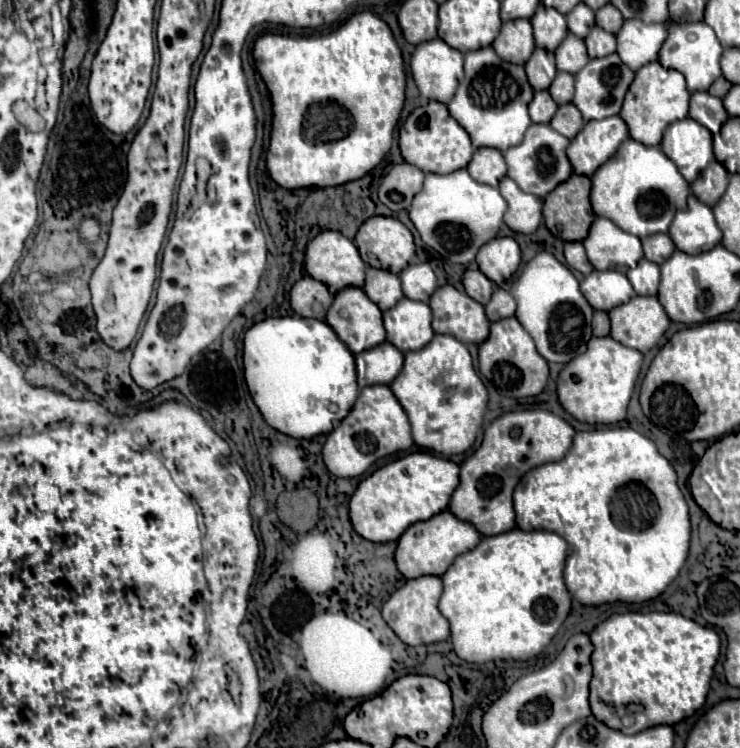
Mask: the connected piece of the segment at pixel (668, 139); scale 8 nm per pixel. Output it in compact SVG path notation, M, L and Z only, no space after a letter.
M690 118L670 124L660 146L678 164L678 170L688 182L714 160L710 130Z

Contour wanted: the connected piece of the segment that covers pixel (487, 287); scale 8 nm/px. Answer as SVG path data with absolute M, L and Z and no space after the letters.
M468 268L462 276L462 284L464 284L464 290L470 298L478 300L480 304L488 304L494 286L478 268Z

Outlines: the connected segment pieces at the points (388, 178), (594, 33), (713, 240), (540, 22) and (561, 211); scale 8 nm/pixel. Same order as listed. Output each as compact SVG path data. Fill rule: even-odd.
M396 164L382 180L378 198L392 212L408 210L412 198L422 190L424 172L412 164Z
M594 26L590 30L590 34L586 36L586 46L588 46L588 56L590 58L602 58L602 56L608 56L608 54L614 54L616 52L616 36Z
M690 194L688 208L674 216L668 236L674 240L678 250L690 254L708 252L722 240L722 232L714 220L712 208L702 204L694 194Z
M538 6L536 14L532 16L532 26L534 26L534 40L538 48L544 50L556 50L558 44L566 38L568 28L566 28L566 18L564 14L556 12L554 8Z
M572 174L544 198L544 222L548 230L566 242L584 240L592 220L588 176Z

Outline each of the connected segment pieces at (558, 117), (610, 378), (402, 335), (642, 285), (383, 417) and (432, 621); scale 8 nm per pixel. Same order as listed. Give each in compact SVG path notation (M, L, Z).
M564 104L564 106L558 106L554 118L550 120L550 126L562 136L574 138L584 128L584 120L574 104Z
M590 338L588 350L570 364L566 364L558 376L558 400L562 408L576 420L586 424L616 424L626 418L626 408L642 368L642 352L618 344L614 338Z
M402 298L394 308L384 312L384 328L388 332L386 340L402 352L420 350L434 338L430 320L432 314L428 304Z
M642 258L636 268L628 272L628 280L634 286L634 292L640 296L656 296L660 284L660 268L658 264L650 264L650 260Z
M376 384L360 390L360 396L338 428L334 428L322 448L326 468L340 478L356 478L364 474L376 460L394 454L398 450L408 450L412 446L412 430L404 408L398 404L390 386Z
M420 576L418 580L408 580L402 588L398 588L382 608L384 620L390 624L394 634L408 646L432 644L448 640L450 630L446 618L438 610L438 600L442 594L442 580L438 576Z

